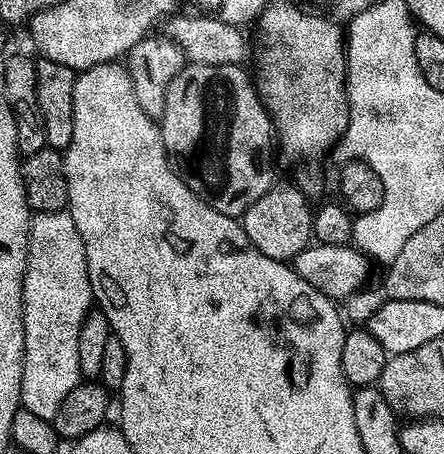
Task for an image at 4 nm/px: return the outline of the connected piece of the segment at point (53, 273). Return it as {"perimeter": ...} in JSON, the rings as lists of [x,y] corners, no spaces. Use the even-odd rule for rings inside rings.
{"perimeter":[[[67,209],[58,211],[42,211],[32,214],[32,223],[28,229],[28,259],[26,260],[26,272],[24,273],[24,367],[22,368],[22,392],[20,393],[20,404],[40,419],[51,421],[57,414],[57,410],[62,400],[74,392],[74,388],[80,385],[82,377],[78,364],[78,336],[80,326],[87,317],[89,311],[93,309],[94,299],[92,296],[92,285],[90,284],[90,272],[88,271],[88,261],[86,260],[86,248],[82,244],[82,236],[78,236],[78,228],[74,224],[74,216],[69,214]]]}

